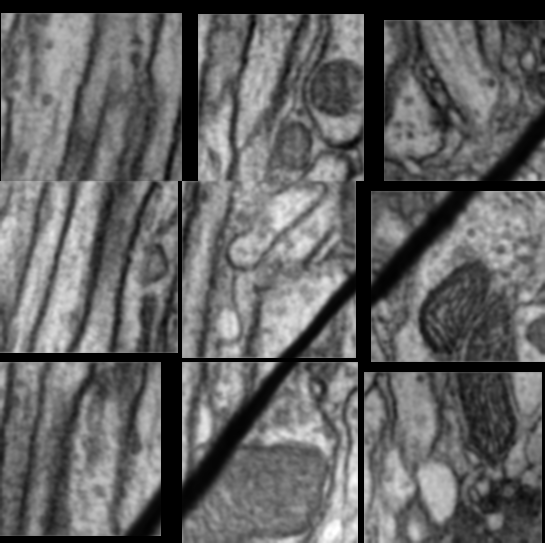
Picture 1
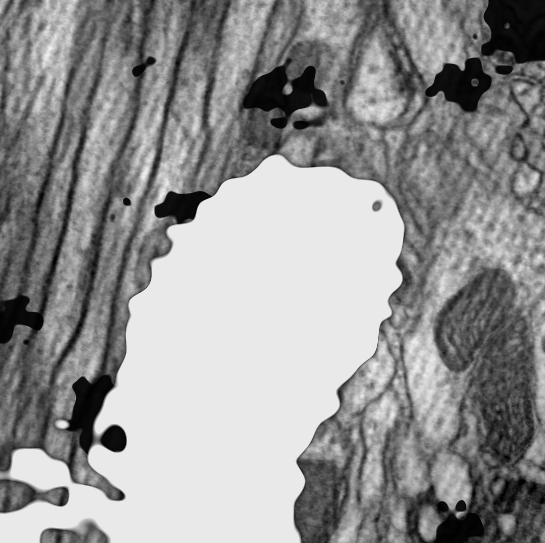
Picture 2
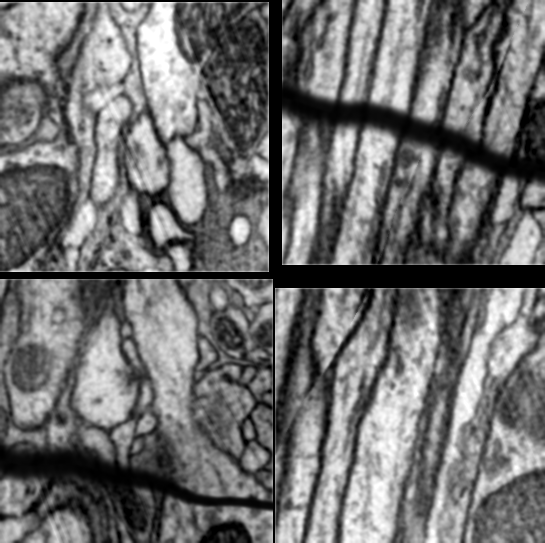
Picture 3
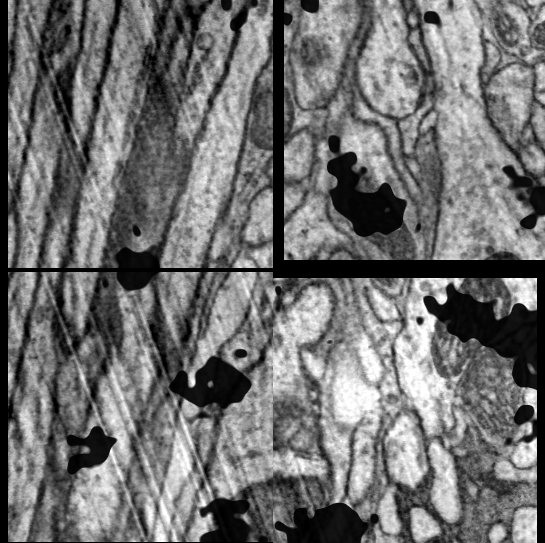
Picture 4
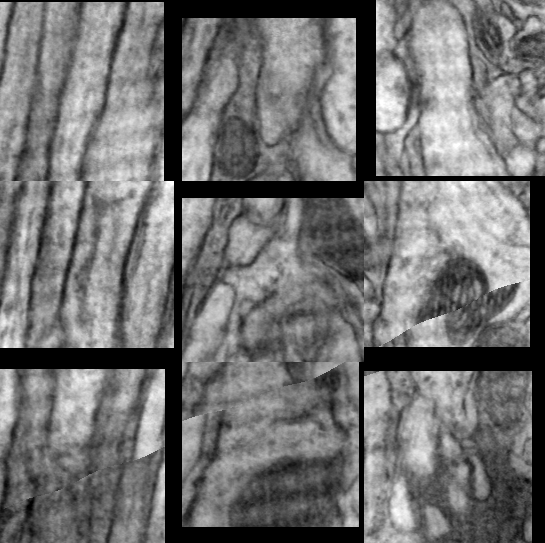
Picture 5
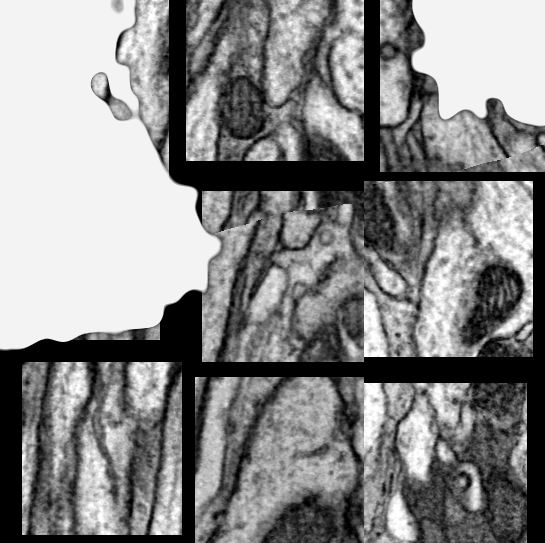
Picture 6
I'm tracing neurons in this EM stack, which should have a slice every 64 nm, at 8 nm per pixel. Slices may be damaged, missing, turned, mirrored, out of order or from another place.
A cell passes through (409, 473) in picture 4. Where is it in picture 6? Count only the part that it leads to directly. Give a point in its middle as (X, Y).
(418, 434)

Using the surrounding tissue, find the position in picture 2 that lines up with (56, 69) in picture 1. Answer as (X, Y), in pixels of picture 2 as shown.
(49, 51)

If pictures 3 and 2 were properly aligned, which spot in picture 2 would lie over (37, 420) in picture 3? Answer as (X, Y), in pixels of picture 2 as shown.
(312, 115)

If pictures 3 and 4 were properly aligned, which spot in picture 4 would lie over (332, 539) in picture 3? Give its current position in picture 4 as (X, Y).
(58, 537)

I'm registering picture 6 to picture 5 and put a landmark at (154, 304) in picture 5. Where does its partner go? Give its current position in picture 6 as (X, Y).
(216, 318)

